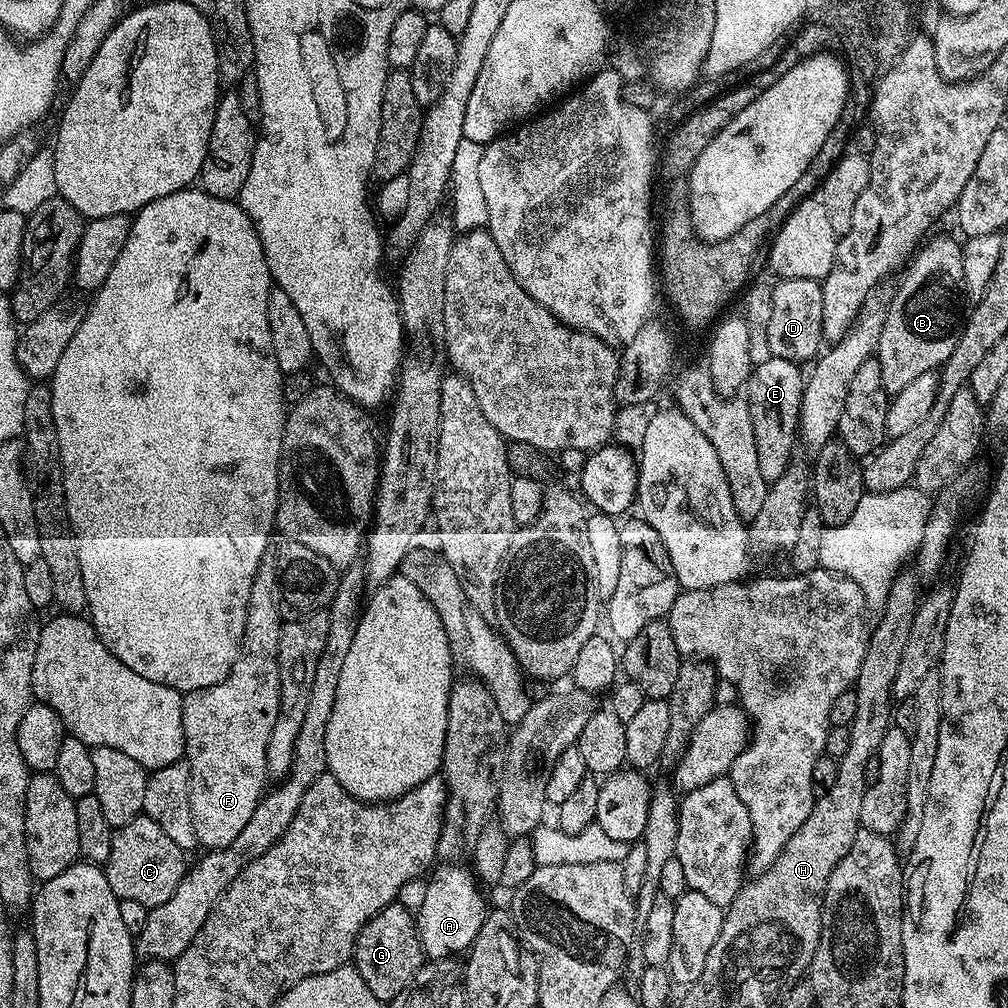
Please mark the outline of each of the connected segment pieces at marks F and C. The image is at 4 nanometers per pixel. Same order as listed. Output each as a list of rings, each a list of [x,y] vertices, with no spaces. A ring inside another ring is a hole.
[[[269,554],[261,560],[254,586],[250,588],[244,641],[230,674],[214,686],[184,696],[182,730],[184,756],[192,779],[190,810],[197,841],[208,850],[230,846],[242,834],[246,822],[254,818],[254,810],[269,783],[266,746],[280,709],[280,608],[276,558]]]
[[[141,814],[113,831],[110,858],[106,865],[108,881],[121,900],[142,902],[150,909],[166,902],[166,898],[178,890],[178,882],[182,882],[186,871],[184,860],[186,854],[174,846],[174,841],[166,835],[162,826]]]

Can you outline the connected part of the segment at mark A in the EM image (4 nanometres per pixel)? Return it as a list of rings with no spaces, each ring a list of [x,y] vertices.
[[[448,862],[440,866],[444,868],[437,867],[431,873],[432,881],[423,885],[426,899],[422,901],[420,911],[415,913],[420,946],[424,949],[425,957],[433,961],[455,957],[455,952],[467,953],[486,915],[484,900],[480,897],[482,888],[477,877],[467,867],[464,869],[460,866],[459,863]]]

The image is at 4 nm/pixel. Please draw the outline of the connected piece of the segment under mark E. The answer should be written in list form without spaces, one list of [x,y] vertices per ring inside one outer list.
[[[771,356],[766,362],[753,367],[746,385],[750,418],[754,422],[754,442],[758,442],[758,467],[769,485],[786,474],[786,466],[794,458],[792,447],[796,442],[798,444],[800,407],[806,383],[805,373],[800,373],[800,368],[801,365],[795,360]]]

